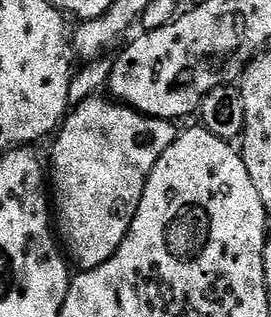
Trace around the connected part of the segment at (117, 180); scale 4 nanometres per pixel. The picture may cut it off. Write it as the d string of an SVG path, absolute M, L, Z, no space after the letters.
M107 95L86 97L64 117L63 124L53 137L55 146L51 149L49 165L55 170L50 170L49 181L53 186L53 209L57 214L57 233L62 248L76 266L79 264L80 270L101 267L101 263L108 261L117 247L121 247L137 215L147 177L157 159L161 159L161 155L165 155L167 148L175 142L175 127L170 121L161 117L147 117Z

